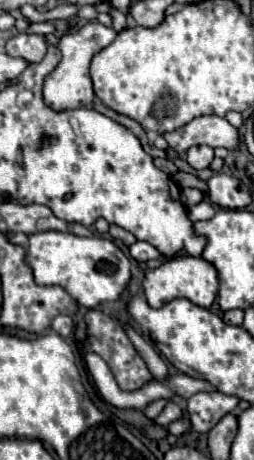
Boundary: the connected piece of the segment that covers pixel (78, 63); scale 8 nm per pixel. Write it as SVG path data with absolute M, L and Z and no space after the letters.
M88 21L74 33L70 31L70 33L62 35L62 39L58 43L58 49L62 51L62 61L52 71L52 75L44 81L44 101L52 109L56 109L56 111L78 109L78 107L88 107L92 103L94 91L92 91L90 75L88 75L90 61L92 61L92 55L96 51L100 51L102 47L106 47L108 43L112 43L114 37L116 37L116 31L112 27L104 27L98 21Z

